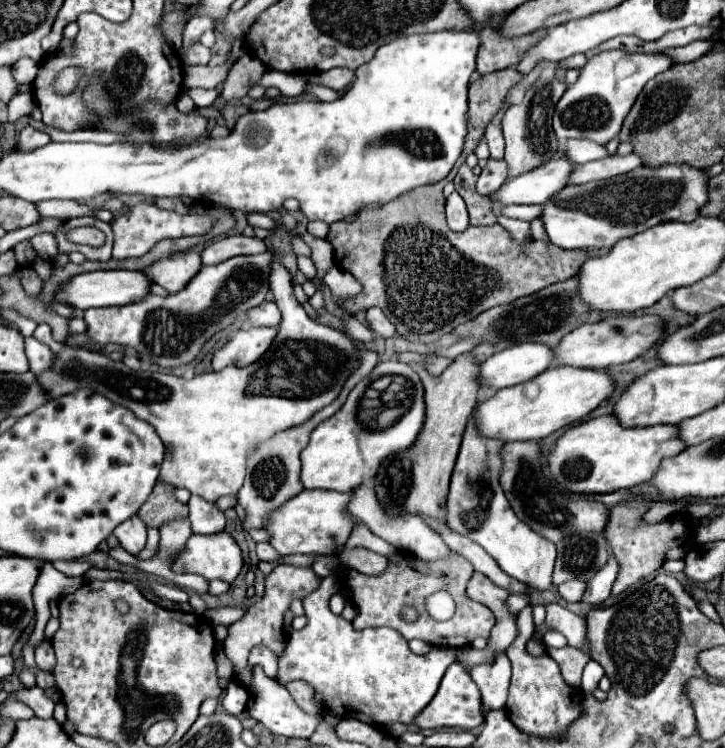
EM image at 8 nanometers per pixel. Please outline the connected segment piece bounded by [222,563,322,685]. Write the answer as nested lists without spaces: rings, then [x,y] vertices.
[[[284,563],[274,567],[274,571],[266,577],[266,593],[264,593],[264,597],[246,611],[246,617],[242,617],[238,623],[232,623],[228,627],[228,637],[222,643],[224,653],[234,663],[234,677],[240,683],[244,683],[244,685],[250,683],[252,669],[248,667],[248,653],[250,653],[250,649],[254,645],[266,645],[276,655],[282,653],[282,649],[286,647],[286,641],[288,641],[288,635],[282,629],[284,613],[288,611],[288,607],[290,607],[290,603],[294,599],[304,599],[310,591],[316,591],[320,581],[322,579],[310,567],[294,567],[294,565],[284,565]]]

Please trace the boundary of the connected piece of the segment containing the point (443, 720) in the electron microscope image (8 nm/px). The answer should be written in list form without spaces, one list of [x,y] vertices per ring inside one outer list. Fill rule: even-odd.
[[[452,663],[440,683],[438,693],[434,695],[434,699],[426,705],[426,709],[414,719],[414,723],[418,727],[456,727],[456,729],[474,729],[478,725],[484,723],[484,717],[480,715],[480,691],[476,687],[476,683],[472,681],[472,677],[464,671],[464,667],[460,663]]]

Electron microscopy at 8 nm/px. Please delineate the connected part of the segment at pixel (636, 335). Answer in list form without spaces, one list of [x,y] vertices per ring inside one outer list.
[[[654,315],[606,317],[600,323],[582,325],[578,329],[574,329],[570,335],[566,335],[562,339],[562,343],[554,349],[554,363],[600,371],[610,365],[620,365],[620,363],[628,363],[628,361],[636,359],[646,349],[650,349],[660,335],[662,335],[662,321]]]

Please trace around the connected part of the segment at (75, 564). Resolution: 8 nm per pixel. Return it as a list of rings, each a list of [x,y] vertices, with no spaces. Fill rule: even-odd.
[[[78,559],[58,561],[58,571],[64,573],[64,575],[68,575],[68,577],[82,577],[88,569],[90,569],[88,561],[78,561]]]

